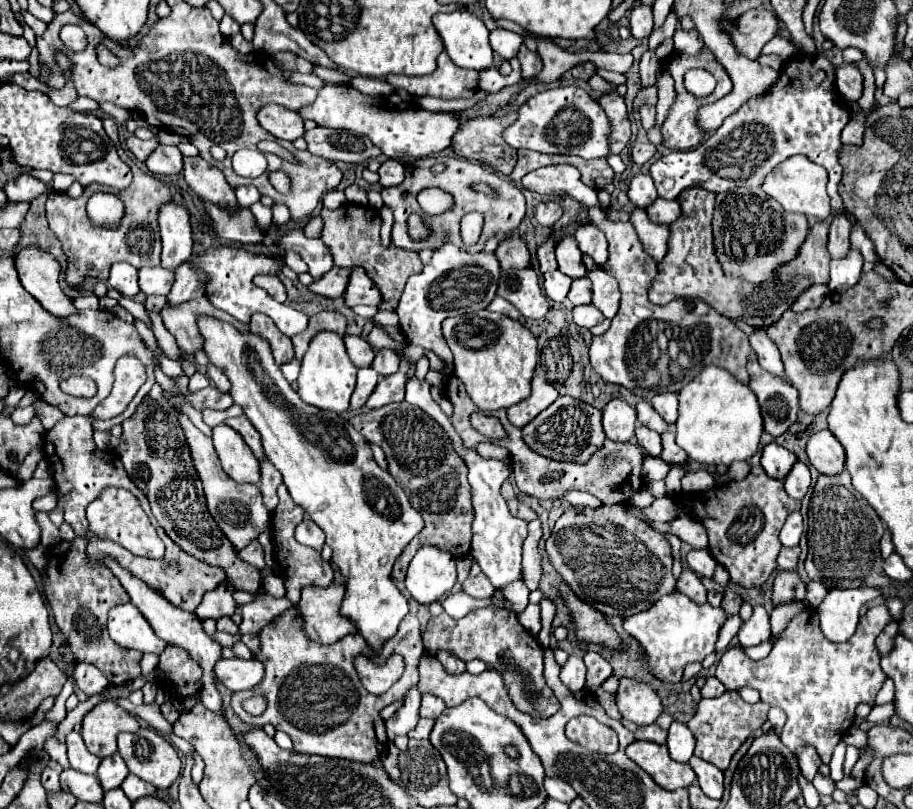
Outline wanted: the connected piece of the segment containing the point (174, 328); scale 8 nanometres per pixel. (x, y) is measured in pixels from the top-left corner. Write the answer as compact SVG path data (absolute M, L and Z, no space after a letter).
M205 295L199 299L191 299L189 303L181 303L181 305L165 305L159 313L163 317L167 331L175 335L177 345L185 355L193 355L197 349L201 349L201 333L197 331L199 313L217 315L217 319L229 319L229 323L233 323L235 327L241 327L241 331L249 331L247 325L239 323L229 313L223 313L217 307L213 307Z

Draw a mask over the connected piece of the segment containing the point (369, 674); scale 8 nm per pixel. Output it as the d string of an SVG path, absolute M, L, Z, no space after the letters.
M395 653L383 665L373 663L367 655L357 655L353 659L353 665L363 687L375 695L385 693L401 677L401 671L405 669L405 663L401 663L401 655Z

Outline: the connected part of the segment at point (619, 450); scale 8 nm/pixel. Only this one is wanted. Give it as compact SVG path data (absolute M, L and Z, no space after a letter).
M505 409L492 411L489 415L497 417L507 433L505 439L495 439L495 443L503 445L511 451L513 477L515 477L515 483L521 493L525 493L529 497L537 497L537 499L559 499L565 493L577 489L577 491L587 491L587 493L595 495L605 505L617 503L617 505L625 505L627 509L631 509L631 499L633 499L635 491L641 491L641 487L643 487L641 467L643 467L645 455L637 445L633 445L629 441L613 443L613 441L605 439L603 447L587 463L583 463L583 465L559 463L559 461L551 461L551 459L537 455L535 451L525 447L525 443L521 443L521 429L513 427L507 421Z

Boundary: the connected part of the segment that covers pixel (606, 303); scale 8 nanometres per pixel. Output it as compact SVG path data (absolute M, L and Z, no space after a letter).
M595 267L587 273L587 277L593 283L593 305L601 309L605 319L613 319L619 311L619 287L617 281L607 275L601 267Z

